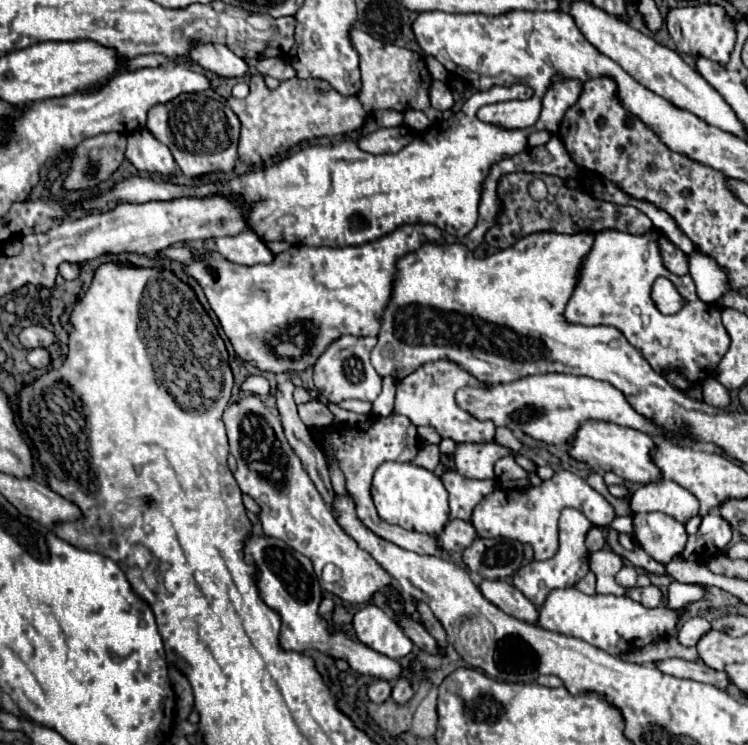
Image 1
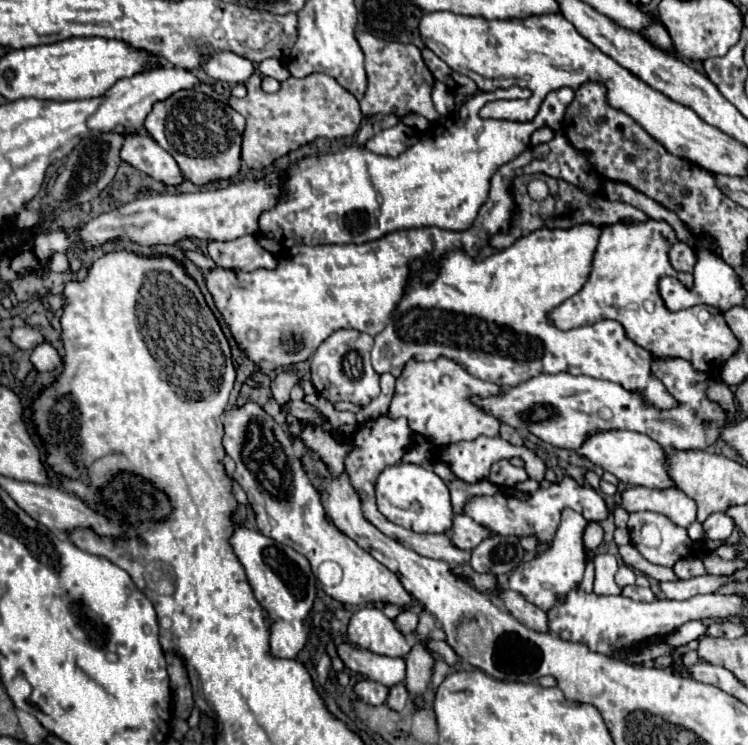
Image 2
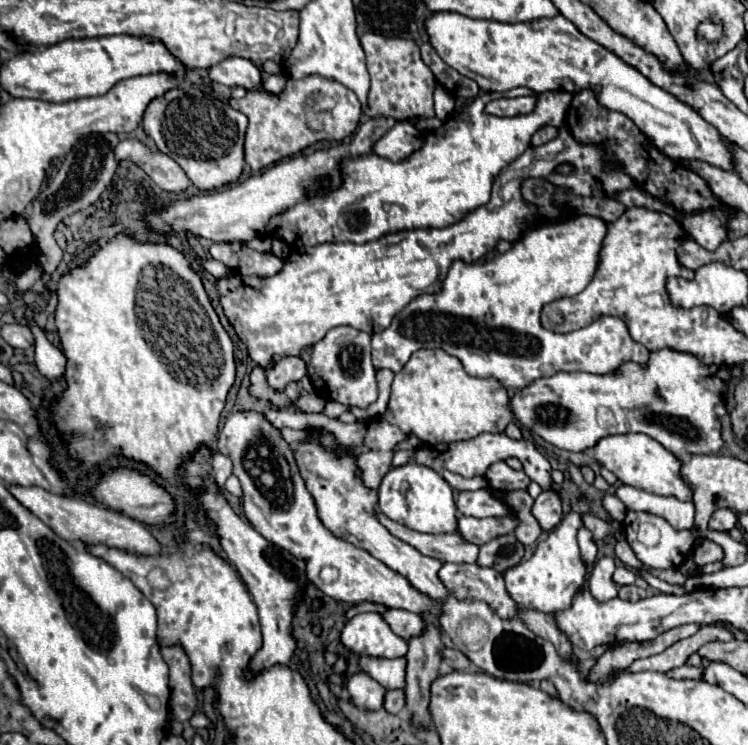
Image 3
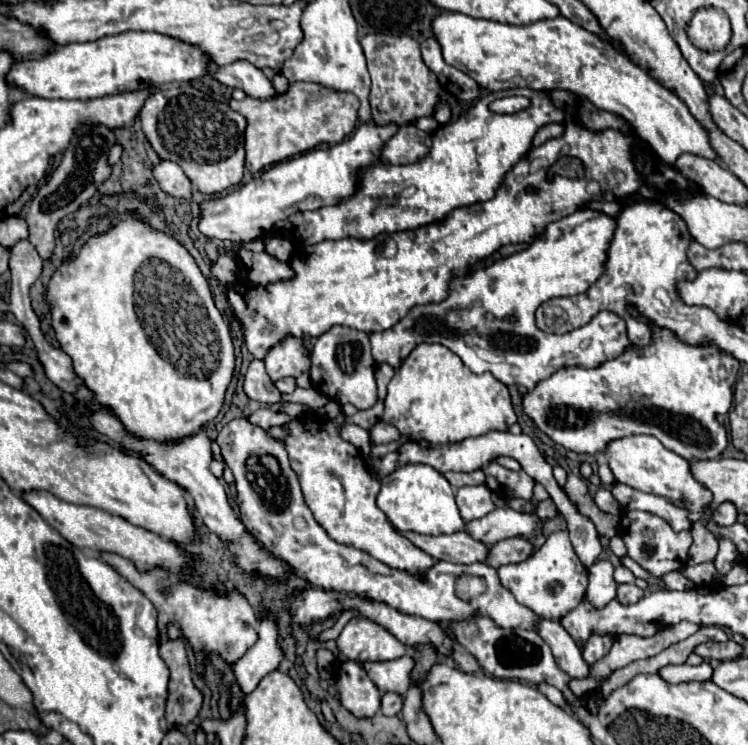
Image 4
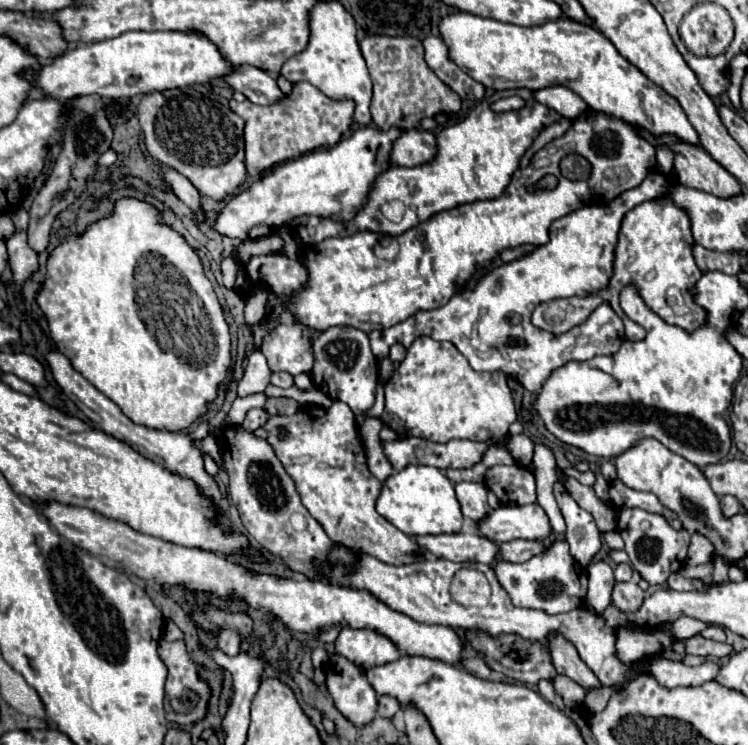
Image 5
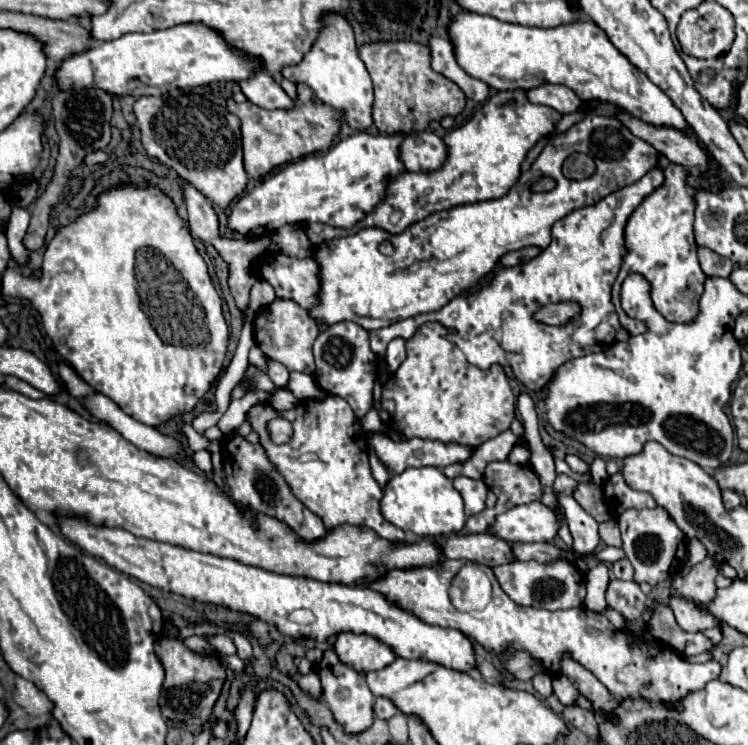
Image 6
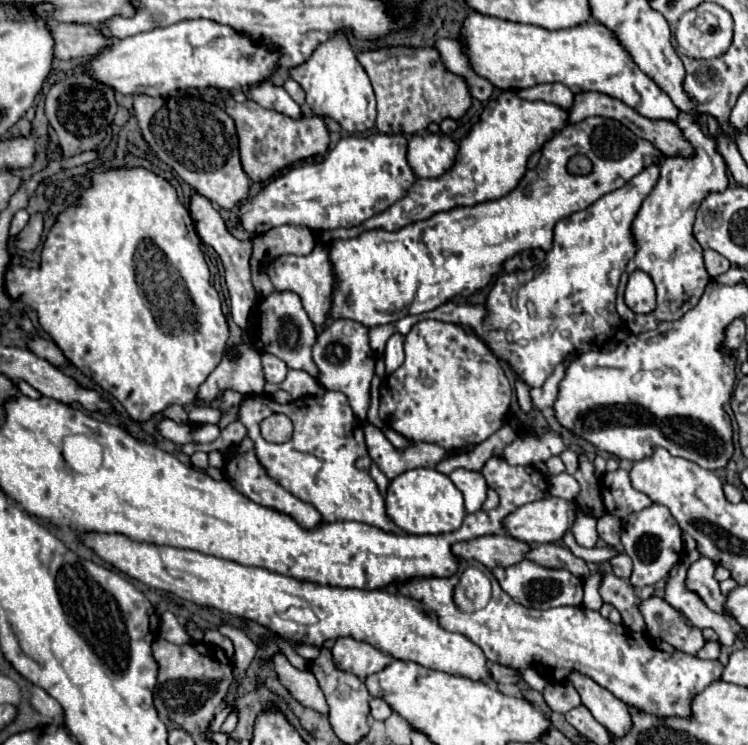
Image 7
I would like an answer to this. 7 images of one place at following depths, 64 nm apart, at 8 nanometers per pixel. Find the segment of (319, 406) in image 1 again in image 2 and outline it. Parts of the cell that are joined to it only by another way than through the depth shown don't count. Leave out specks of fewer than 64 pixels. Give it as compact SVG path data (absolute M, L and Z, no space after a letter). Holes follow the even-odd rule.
M288 402L288 408L290 408L290 412L292 412L296 418L306 420L306 422L310 422L312 426L324 424L324 420L320 418L320 414L318 414L310 404L306 404L306 402Z

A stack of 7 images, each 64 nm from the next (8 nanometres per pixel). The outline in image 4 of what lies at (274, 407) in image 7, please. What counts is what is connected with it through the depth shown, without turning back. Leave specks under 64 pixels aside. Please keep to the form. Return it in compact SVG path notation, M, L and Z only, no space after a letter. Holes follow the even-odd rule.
M340 406L338 416L334 418L320 418L318 412L304 412L300 418L294 418L282 426L286 436L280 442L288 452L290 468L300 480L306 506L332 540L364 550L390 568L420 576L434 564L434 560L424 550L416 548L406 536L402 536L376 506L380 482L374 474L370 474L368 466L364 466L364 454L340 436L340 428L344 424L346 414Z

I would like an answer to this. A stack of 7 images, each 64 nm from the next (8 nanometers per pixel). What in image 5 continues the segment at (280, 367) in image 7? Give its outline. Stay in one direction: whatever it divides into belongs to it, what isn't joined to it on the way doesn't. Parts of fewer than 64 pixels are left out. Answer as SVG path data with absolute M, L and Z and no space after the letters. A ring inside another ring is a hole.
M272 372L270 376L270 382L278 388L290 388L294 382L292 382L292 376L288 372Z

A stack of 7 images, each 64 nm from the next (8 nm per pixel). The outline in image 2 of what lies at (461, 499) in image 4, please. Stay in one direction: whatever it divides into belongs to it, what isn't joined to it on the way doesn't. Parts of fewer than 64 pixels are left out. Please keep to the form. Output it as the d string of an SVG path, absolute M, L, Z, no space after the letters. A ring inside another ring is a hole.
M562 478L560 482L552 486L540 486L536 494L532 494L528 500L516 500L512 496L504 494L494 494L494 496L474 496L466 500L464 504L464 514L476 520L478 524L484 524L488 530L502 534L502 536L530 536L534 534L538 538L538 554L548 548L548 540L556 534L556 528L560 524L560 514L564 508L572 508L580 512L586 520L604 520L610 510L606 502L596 494L596 490L586 488L576 484L572 478Z

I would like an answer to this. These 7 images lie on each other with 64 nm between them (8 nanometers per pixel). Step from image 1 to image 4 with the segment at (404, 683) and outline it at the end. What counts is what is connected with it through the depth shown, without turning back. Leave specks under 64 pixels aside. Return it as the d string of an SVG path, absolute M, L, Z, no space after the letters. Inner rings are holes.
M392 692L384 694L384 696L382 696L382 706L380 706L380 710L382 710L382 714L386 714L386 716L396 716L396 714L402 710L402 696L392 694Z

